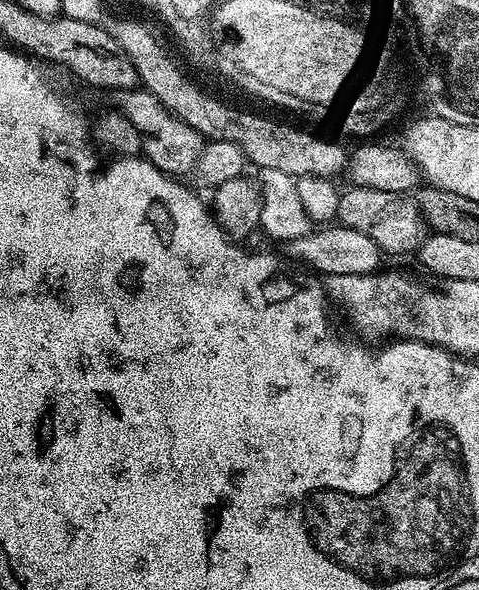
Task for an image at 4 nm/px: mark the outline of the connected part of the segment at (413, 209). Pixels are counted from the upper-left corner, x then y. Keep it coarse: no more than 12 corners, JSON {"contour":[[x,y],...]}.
{"contour":[[352,185],[338,221],[384,255],[414,255],[425,223],[410,193]]}

